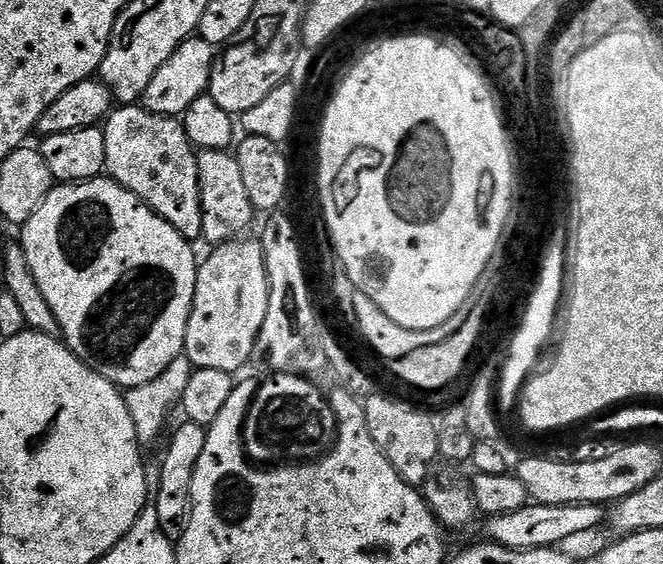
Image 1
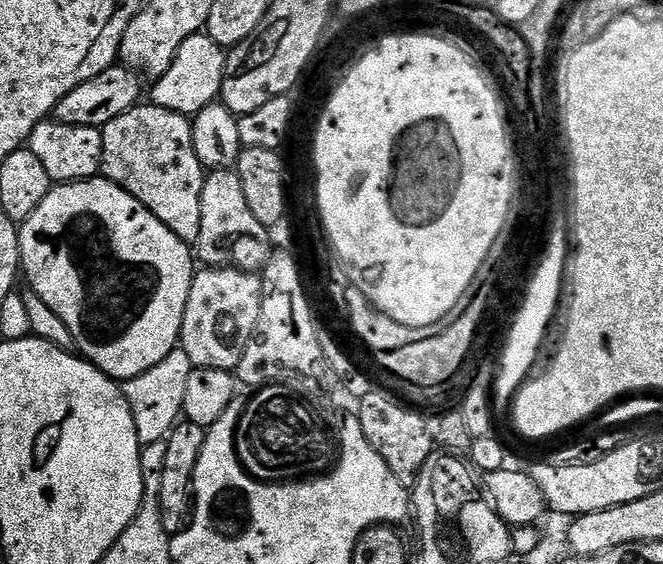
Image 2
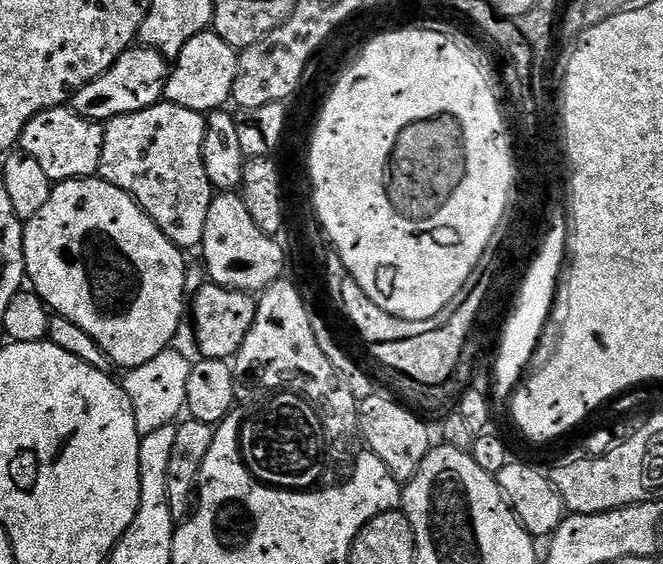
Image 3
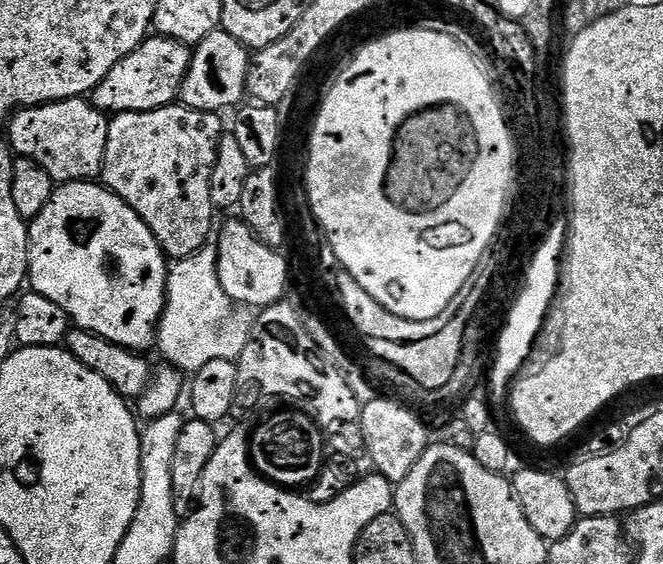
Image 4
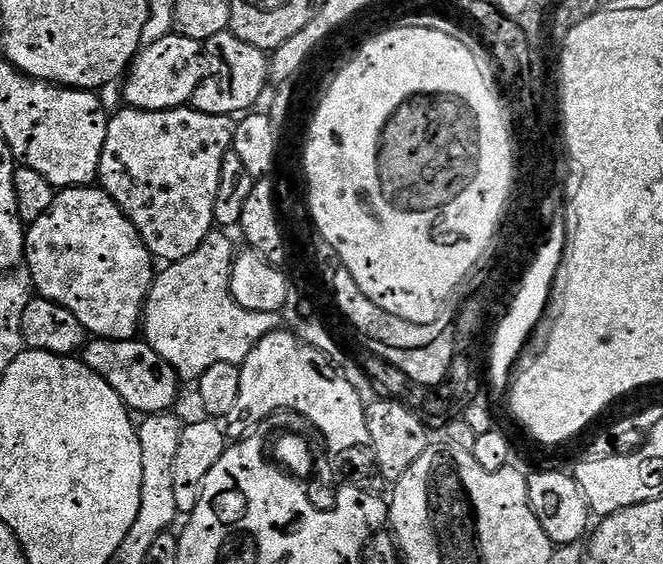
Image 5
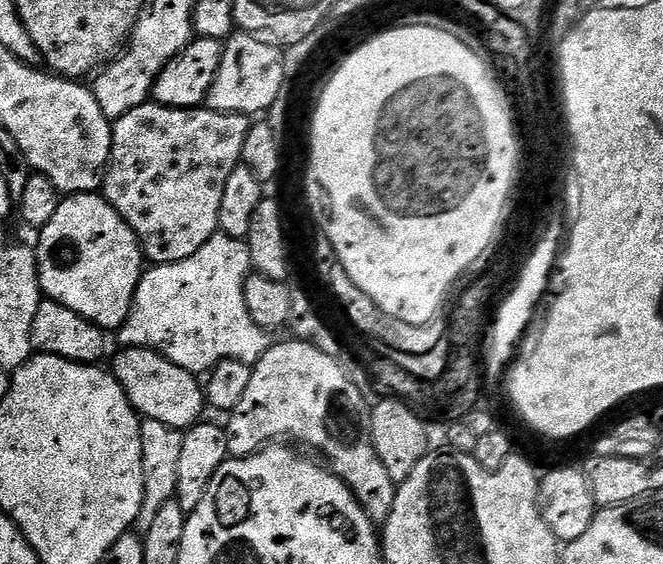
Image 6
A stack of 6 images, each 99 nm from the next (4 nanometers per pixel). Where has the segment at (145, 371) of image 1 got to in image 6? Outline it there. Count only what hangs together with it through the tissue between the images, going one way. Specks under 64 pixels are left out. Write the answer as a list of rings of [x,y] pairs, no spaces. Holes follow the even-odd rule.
[[[78,192],[63,197],[54,210],[54,218],[39,229],[40,241],[34,244],[36,269],[40,275],[40,290],[47,299],[56,300],[62,306],[74,310],[91,324],[105,330],[119,330],[128,320],[136,287],[146,268],[146,257],[140,246],[140,238],[110,206],[103,195],[96,192]]]

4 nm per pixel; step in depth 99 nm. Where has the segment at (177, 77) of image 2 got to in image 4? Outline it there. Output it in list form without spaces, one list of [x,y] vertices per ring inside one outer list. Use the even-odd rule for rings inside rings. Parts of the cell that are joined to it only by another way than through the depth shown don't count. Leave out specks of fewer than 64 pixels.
[[[222,30],[211,32],[203,42],[195,45],[188,73],[180,87],[179,103],[203,112],[223,113],[224,108],[235,109],[248,90],[249,63],[249,49],[240,44],[238,38],[230,38],[230,34]]]

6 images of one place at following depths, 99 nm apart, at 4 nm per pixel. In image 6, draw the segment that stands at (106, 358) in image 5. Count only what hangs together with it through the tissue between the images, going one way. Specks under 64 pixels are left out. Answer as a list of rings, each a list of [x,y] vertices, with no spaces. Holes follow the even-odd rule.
[[[125,348],[112,360],[112,377],[120,383],[132,409],[145,421],[169,430],[187,430],[206,412],[206,392],[197,373],[182,370],[152,348]]]

